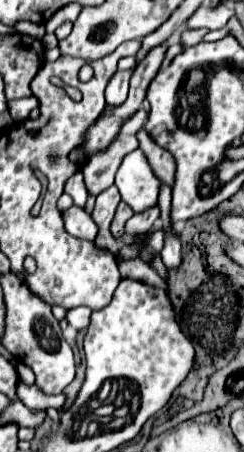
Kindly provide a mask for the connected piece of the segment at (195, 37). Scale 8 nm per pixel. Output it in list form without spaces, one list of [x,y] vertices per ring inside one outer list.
[[[207,28],[185,30],[185,32],[181,32],[181,44],[183,44],[183,48],[189,48],[189,46],[193,46],[193,44],[199,44],[205,32],[207,32]]]

